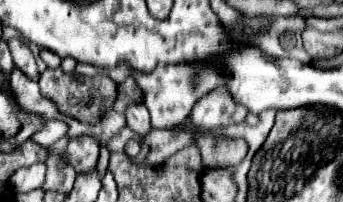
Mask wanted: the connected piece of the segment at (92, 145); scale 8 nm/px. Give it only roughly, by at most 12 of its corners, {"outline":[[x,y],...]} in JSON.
{"outline":[[92,137],[72,139],[68,161],[76,173],[94,169],[98,141]]}

